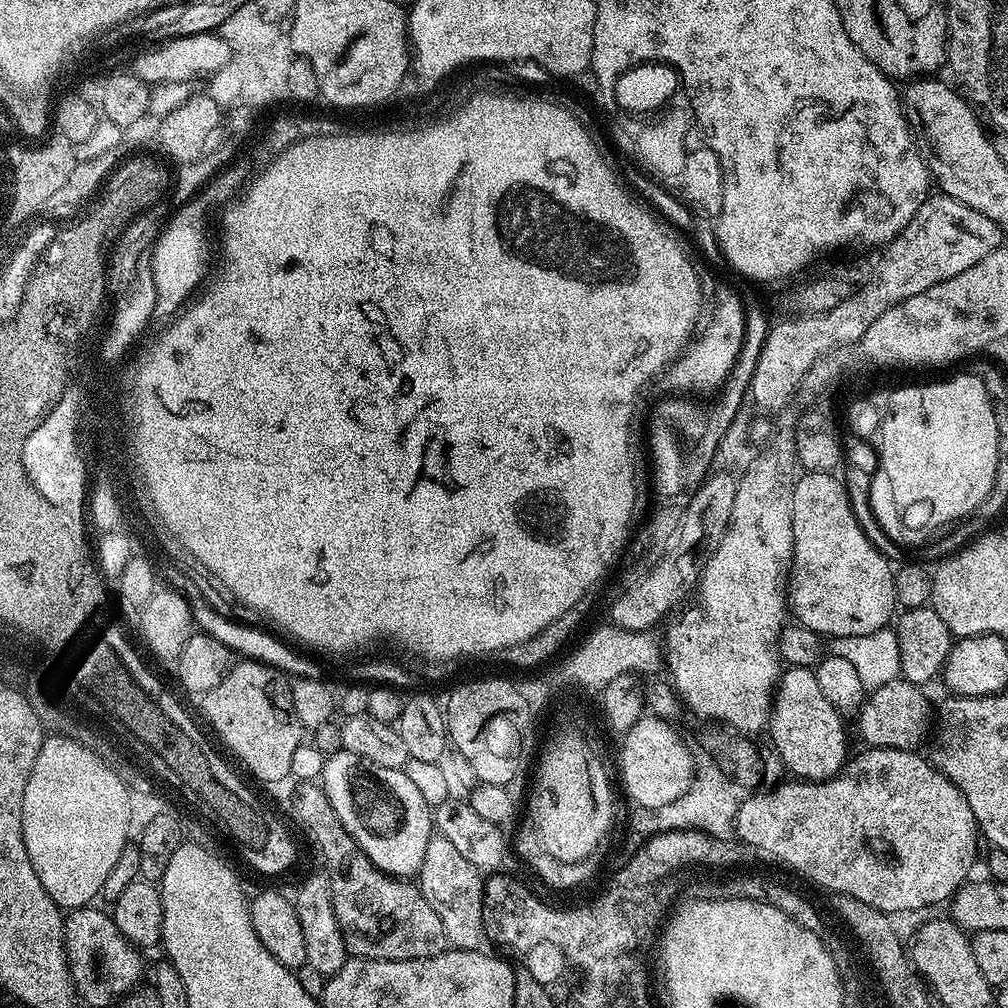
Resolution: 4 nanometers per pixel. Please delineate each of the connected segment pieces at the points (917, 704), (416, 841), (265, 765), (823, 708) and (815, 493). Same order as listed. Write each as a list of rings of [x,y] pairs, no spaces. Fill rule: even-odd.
[[[897,678],[873,689],[858,710],[860,732],[869,747],[915,751],[927,737],[932,724],[930,704],[919,685]]]
[[[341,750],[325,759],[322,781],[325,792],[331,796],[334,813],[374,866],[392,877],[412,878],[419,873],[426,846],[434,834],[434,812],[403,770],[378,766],[378,762],[370,762],[370,758]]]
[[[245,660],[244,667],[236,669],[231,680],[216,692],[210,709],[220,732],[259,776],[273,778],[287,774],[302,732],[294,723],[292,690],[286,683],[285,673],[257,660]]]
[[[785,667],[778,683],[770,707],[770,715],[766,732],[772,735],[771,747],[775,749],[779,763],[793,772],[793,777],[804,782],[828,780],[844,767],[849,759],[848,740],[844,737],[844,724],[841,713],[836,711],[832,703],[822,694],[822,686],[818,686],[818,678],[811,667]]]
[[[804,472],[794,486],[794,542],[790,575],[786,580],[786,604],[791,615],[793,612],[801,625],[824,638],[874,634],[874,630],[889,627],[898,608],[893,571],[890,560],[862,532],[851,510],[843,479],[830,472]]]

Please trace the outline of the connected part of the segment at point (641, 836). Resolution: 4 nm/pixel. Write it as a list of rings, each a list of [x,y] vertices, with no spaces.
[[[719,767],[711,778],[700,780],[698,785],[692,785],[691,795],[674,798],[674,802],[666,802],[666,806],[654,806],[653,808],[636,806],[631,810],[632,813],[630,811],[627,813],[626,824],[632,827],[632,840],[624,841],[632,844],[632,848],[638,851],[647,840],[654,838],[654,834],[683,828],[697,828],[714,838],[723,840],[733,839],[736,816],[740,812],[740,806],[729,790],[723,767]]]

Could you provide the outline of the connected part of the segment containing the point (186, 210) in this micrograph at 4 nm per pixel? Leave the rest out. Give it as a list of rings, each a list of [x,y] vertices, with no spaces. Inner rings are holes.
[[[235,157],[224,167],[219,169],[208,182],[202,186],[201,190],[191,198],[184,206],[179,205],[176,208],[178,218],[171,221],[168,232],[160,240],[158,248],[153,255],[152,278],[156,290],[155,310],[153,317],[159,319],[169,314],[170,310],[179,309],[184,303],[184,298],[197,286],[202,270],[206,268],[205,260],[200,259],[200,230],[198,224],[205,222],[204,216],[214,203],[231,194],[236,178],[243,178],[249,175],[252,168],[251,159]]]

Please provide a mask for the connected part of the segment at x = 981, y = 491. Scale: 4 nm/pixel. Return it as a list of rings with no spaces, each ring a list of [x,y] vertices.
[[[975,374],[969,376],[952,376],[949,380],[940,380],[937,384],[912,384],[909,388],[897,387],[896,400],[892,400],[892,416],[888,416],[888,428],[884,428],[884,460],[876,462],[876,471],[872,475],[872,508],[881,524],[882,530],[892,539],[893,543],[899,546],[906,544],[920,544],[935,528],[940,528],[943,524],[955,525],[963,521],[965,517],[978,507],[990,494],[994,484],[994,470],[997,469],[998,460],[998,428],[996,415],[992,409],[992,400],[988,396],[988,391],[983,380]]]

